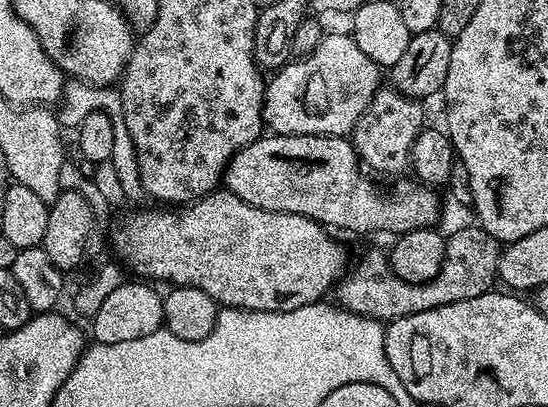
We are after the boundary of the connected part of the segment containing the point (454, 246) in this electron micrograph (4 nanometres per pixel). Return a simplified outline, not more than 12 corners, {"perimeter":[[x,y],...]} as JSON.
{"perimeter":[[449,232],[440,273],[396,277],[370,251],[338,280],[337,306],[379,321],[491,290],[503,244]]}

